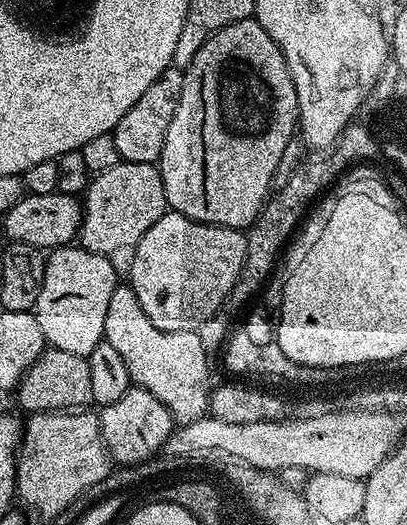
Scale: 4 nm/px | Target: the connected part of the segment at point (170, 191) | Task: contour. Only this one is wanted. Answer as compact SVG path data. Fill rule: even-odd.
M256 19L236 21L223 27L215 35L208 37L203 43L203 47L199 47L199 51L191 59L191 63L184 66L183 72L185 75L183 91L179 95L179 103L175 107L171 127L167 127L167 139L163 139L163 151L159 162L166 206L172 212L190 217L192 221L202 221L208 225L222 225L242 231L248 230L253 221L261 214L261 209L270 196L275 167L279 167L279 158L283 156L283 147L287 147L287 143L294 140L295 126L299 121L295 83L291 79L291 71L287 67L283 51L277 46L275 39L271 39L271 35L267 35L267 31L263 31L263 27Z

